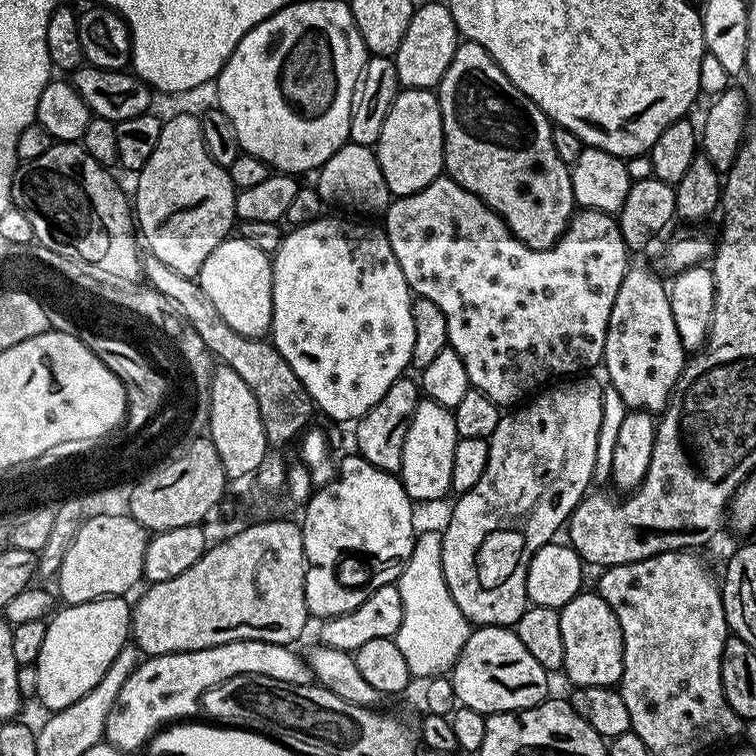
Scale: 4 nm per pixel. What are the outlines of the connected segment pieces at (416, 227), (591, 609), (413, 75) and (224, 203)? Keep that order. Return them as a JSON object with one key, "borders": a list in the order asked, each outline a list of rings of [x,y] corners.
{"borders":[[[[437,178],[434,182],[430,182],[430,186],[414,194],[395,197],[382,216],[382,227],[388,233],[390,250],[394,250],[394,258],[398,258],[398,266],[402,266],[402,274],[406,278],[408,287],[419,299],[434,302],[434,306],[442,310],[446,318],[449,345],[456,351],[458,358],[462,358],[462,366],[466,366],[469,385],[475,391],[489,396],[498,406],[519,405],[537,391],[535,388],[539,384],[547,385],[557,378],[572,378],[577,374],[587,373],[584,372],[587,368],[592,368],[595,364],[597,367],[603,361],[610,310],[614,310],[614,298],[618,298],[618,286],[622,286],[622,278],[630,267],[628,261],[630,250],[622,238],[617,217],[613,213],[580,208],[553,248],[531,248],[512,235],[512,231],[504,225],[502,217],[493,208],[487,208],[477,196],[470,194],[470,190],[466,190],[450,178]]],[[[581,590],[564,608],[559,609],[562,622],[562,646],[566,646],[563,675],[568,675],[569,685],[578,688],[602,686],[610,688],[620,683],[620,675],[624,669],[624,639],[618,626],[618,618],[614,610],[595,591]]],[[[447,3],[424,4],[421,8],[419,5],[413,11],[410,26],[406,26],[406,34],[402,34],[402,46],[398,46],[394,57],[400,88],[435,89],[454,58],[457,43],[456,23]]],[[[180,112],[165,119],[160,125],[154,154],[146,158],[134,180],[134,224],[142,237],[143,247],[158,258],[158,262],[166,262],[170,270],[183,276],[199,277],[202,262],[210,258],[214,246],[229,239],[238,220],[238,189],[230,182],[227,168],[218,166],[218,162],[210,158],[210,150],[206,150],[202,138],[200,116]]]]}

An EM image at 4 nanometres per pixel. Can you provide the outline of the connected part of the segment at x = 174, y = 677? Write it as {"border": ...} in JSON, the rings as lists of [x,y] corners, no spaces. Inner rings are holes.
{"border":[[[239,640],[193,652],[171,652],[170,654],[141,659],[140,665],[133,670],[130,678],[126,678],[126,682],[110,710],[108,721],[104,727],[104,740],[114,745],[121,754],[136,752],[140,747],[143,749],[158,730],[171,725],[173,722],[195,717],[192,715],[201,711],[206,690],[210,690],[214,685],[226,682],[235,676],[265,676],[266,679],[281,684],[313,683],[314,677],[312,671],[308,669],[307,659],[292,651],[296,650],[286,644],[262,642],[261,640]]]}

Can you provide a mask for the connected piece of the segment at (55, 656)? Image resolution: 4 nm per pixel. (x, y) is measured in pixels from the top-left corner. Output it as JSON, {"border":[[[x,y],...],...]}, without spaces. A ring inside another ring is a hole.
{"border":[[[104,596],[100,600],[69,604],[48,620],[46,642],[42,642],[42,654],[38,654],[35,662],[38,670],[35,699],[41,700],[49,713],[60,712],[90,694],[129,643],[132,609],[126,601],[124,596]]]}

